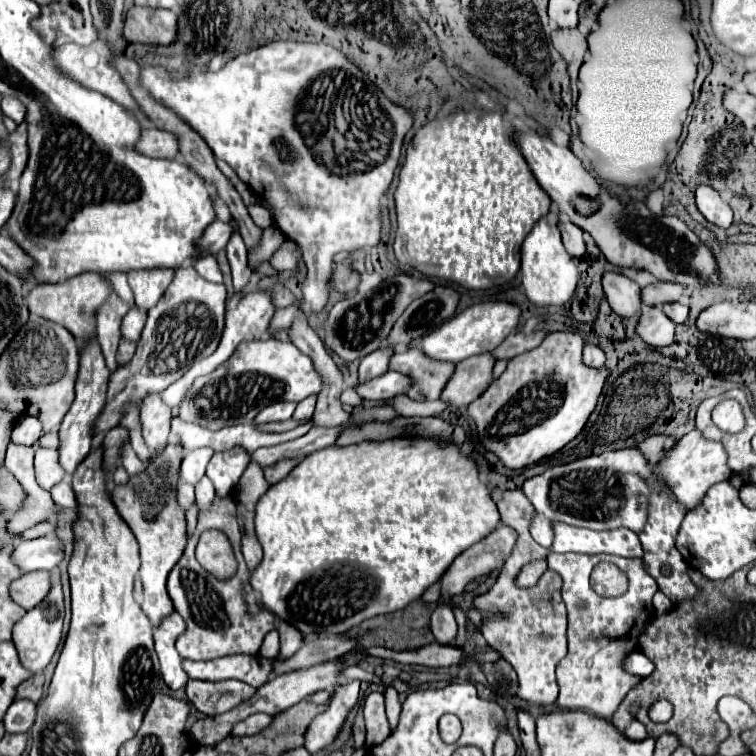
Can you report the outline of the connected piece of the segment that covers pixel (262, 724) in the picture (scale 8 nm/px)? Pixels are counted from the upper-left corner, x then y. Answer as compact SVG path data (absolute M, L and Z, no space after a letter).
M255 713L255 715L247 717L245 721L239 721L233 727L233 735L255 735L255 733L263 731L267 725L271 725L271 721L273 721L273 715Z

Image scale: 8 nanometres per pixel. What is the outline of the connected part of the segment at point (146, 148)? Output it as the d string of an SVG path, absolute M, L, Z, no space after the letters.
M145 127L135 145L135 151L155 159L175 159L179 153L179 147L177 147L175 135L161 131L157 127Z

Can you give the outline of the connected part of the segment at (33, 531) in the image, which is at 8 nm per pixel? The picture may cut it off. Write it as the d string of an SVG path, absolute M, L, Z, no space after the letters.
M44 521L34 525L32 528L27 529L21 535L25 539L35 539L37 537L45 536L50 533L54 533L56 530L56 524Z

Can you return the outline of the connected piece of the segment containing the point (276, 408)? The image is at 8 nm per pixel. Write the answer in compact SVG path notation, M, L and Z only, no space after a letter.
M279 401L275 405L267 405L257 417L255 417L255 423L261 425L261 423L271 423L271 421L283 421L283 419L289 419L295 411L297 403L293 401Z

